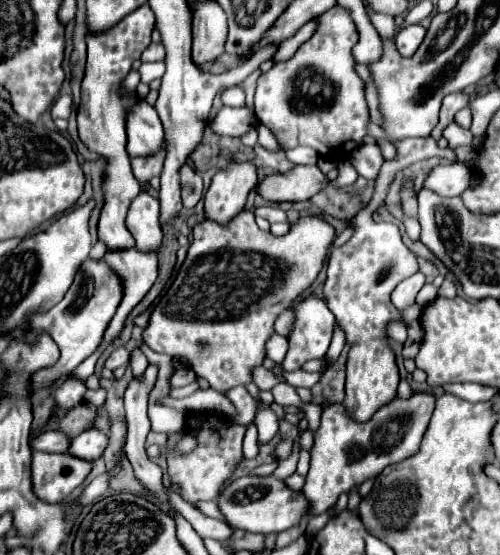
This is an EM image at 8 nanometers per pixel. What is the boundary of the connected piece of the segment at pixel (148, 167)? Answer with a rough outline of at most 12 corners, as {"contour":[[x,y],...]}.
{"contour":[[166,141],[148,157],[134,157],[132,171],[144,185],[160,175],[166,157]]}

